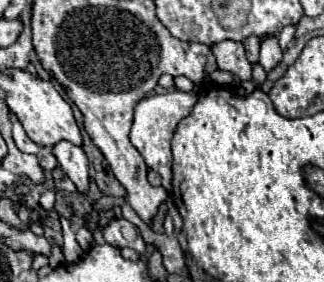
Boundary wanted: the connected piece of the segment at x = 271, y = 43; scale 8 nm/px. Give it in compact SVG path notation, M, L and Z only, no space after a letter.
M264 35L262 39L262 47L260 47L260 65L270 71L272 67L276 67L282 59L282 49L278 45L278 37L276 35Z

